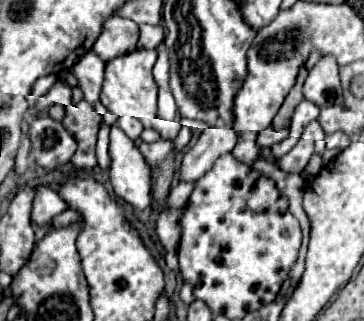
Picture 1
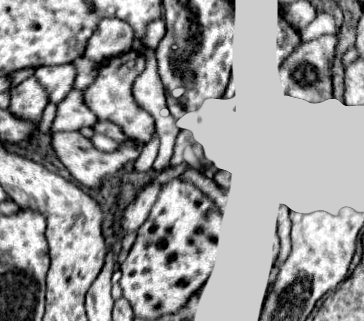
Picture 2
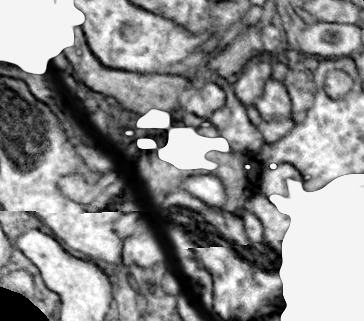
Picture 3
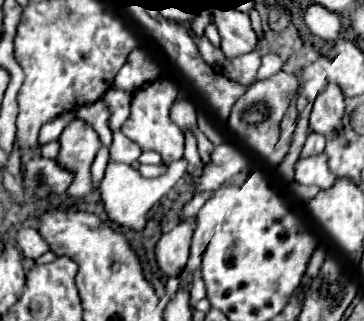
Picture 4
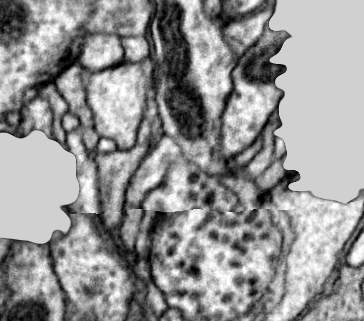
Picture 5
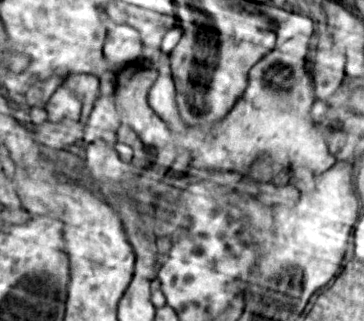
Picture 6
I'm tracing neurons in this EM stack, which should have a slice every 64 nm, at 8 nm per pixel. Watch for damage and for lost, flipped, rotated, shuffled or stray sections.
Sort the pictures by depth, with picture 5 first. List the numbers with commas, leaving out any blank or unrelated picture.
5, 1, 4, 2, 6, 3

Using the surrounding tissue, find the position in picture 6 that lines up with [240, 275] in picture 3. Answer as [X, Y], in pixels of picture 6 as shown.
[233, 48]

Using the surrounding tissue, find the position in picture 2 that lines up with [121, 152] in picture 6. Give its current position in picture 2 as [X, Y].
[100, 143]

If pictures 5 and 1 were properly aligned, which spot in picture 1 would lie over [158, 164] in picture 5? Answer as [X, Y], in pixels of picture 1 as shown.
[202, 153]

